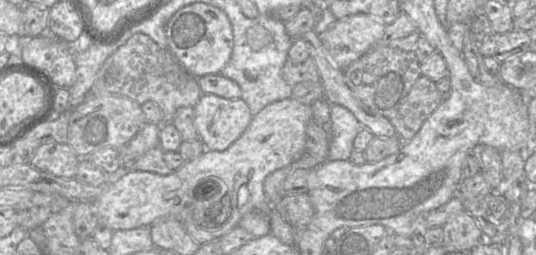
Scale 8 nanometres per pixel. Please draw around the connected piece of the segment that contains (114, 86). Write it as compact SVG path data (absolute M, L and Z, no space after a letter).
M143 33L132 34L104 61L90 89L90 96L120 95L140 105L152 101L163 111L164 122L171 122L180 108L194 107L202 94L198 78L178 62L168 46L160 46Z

